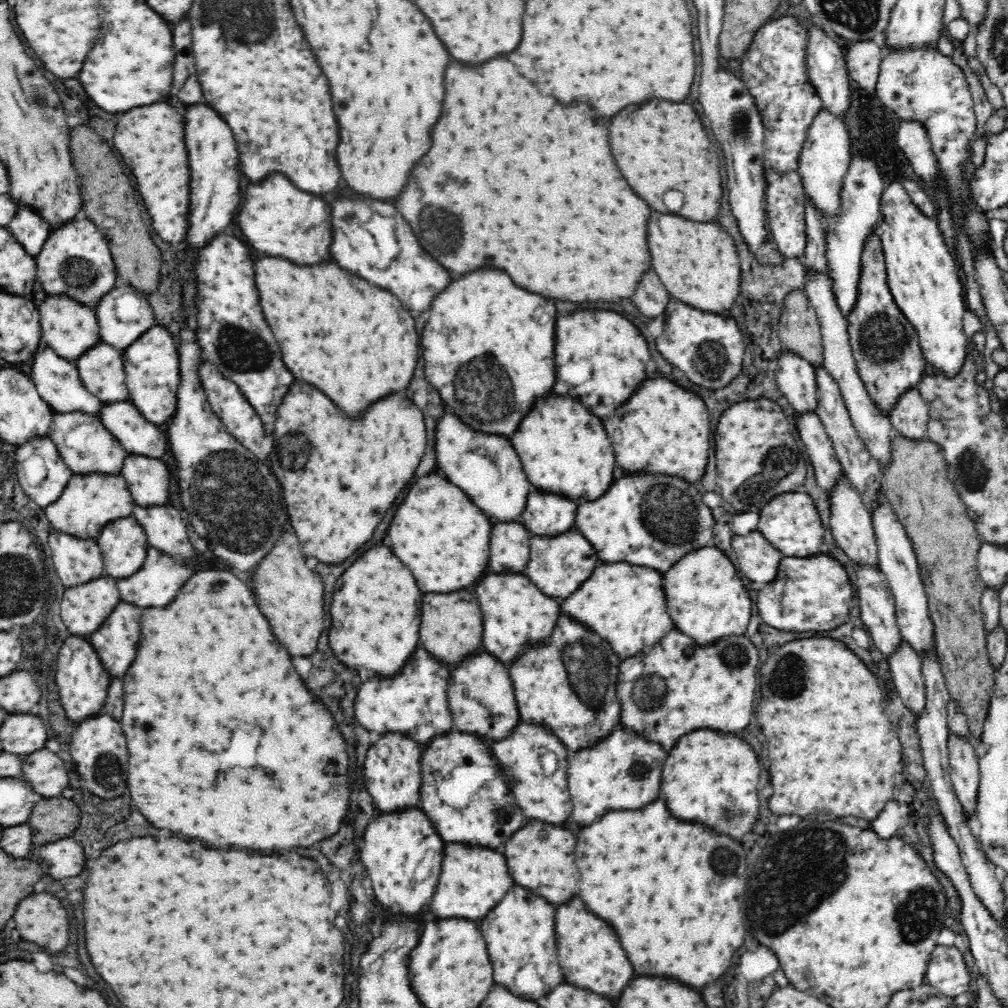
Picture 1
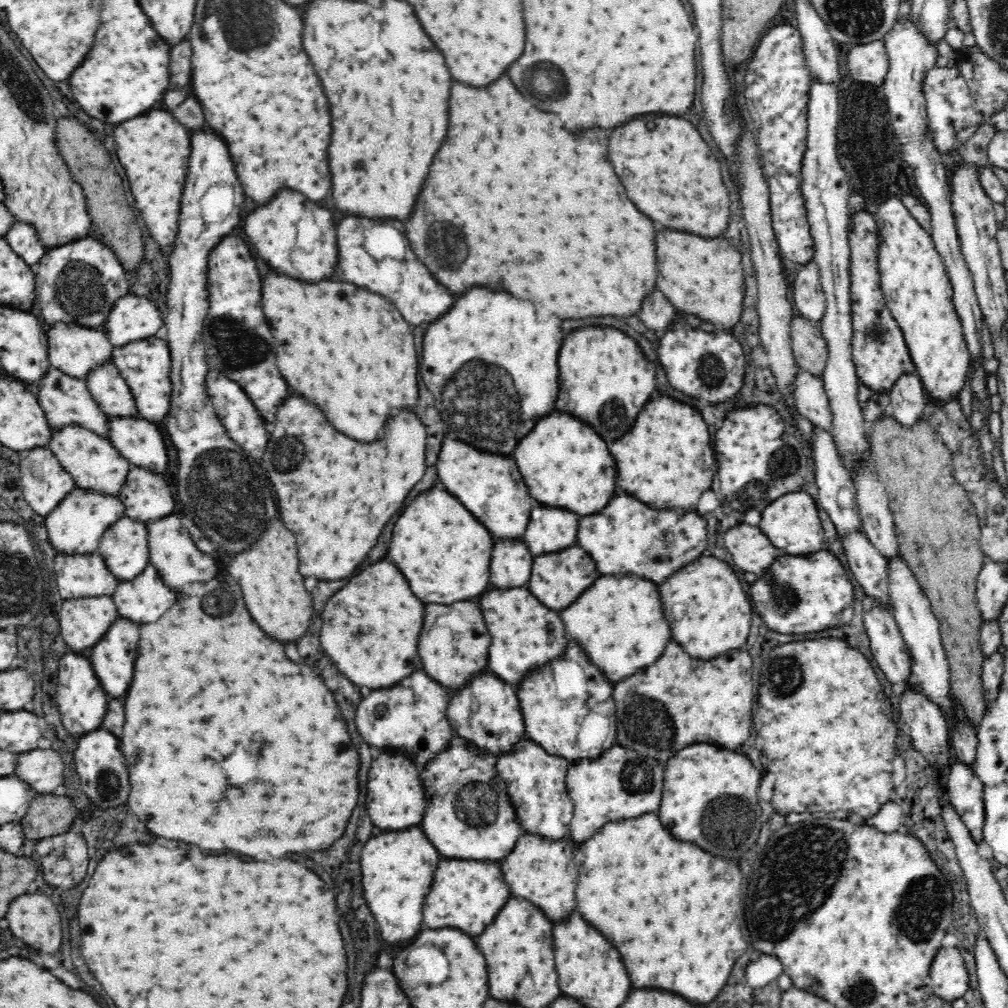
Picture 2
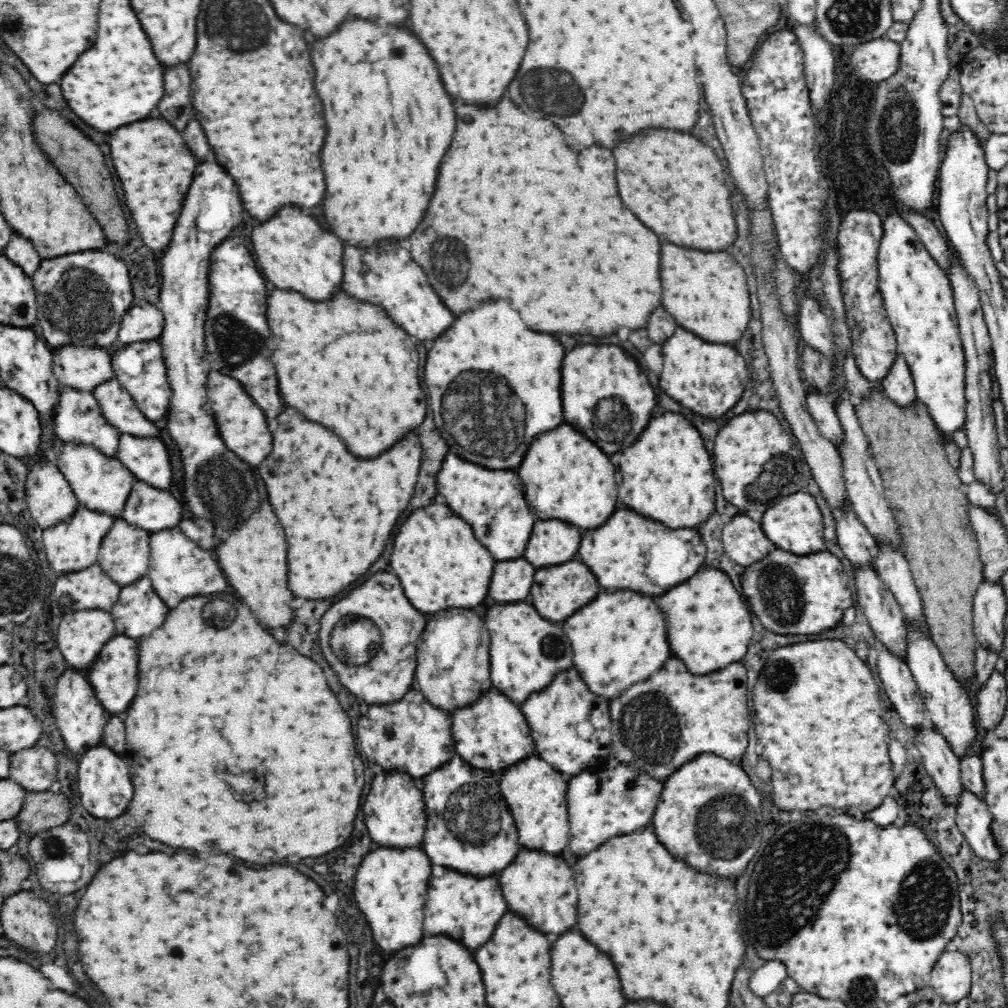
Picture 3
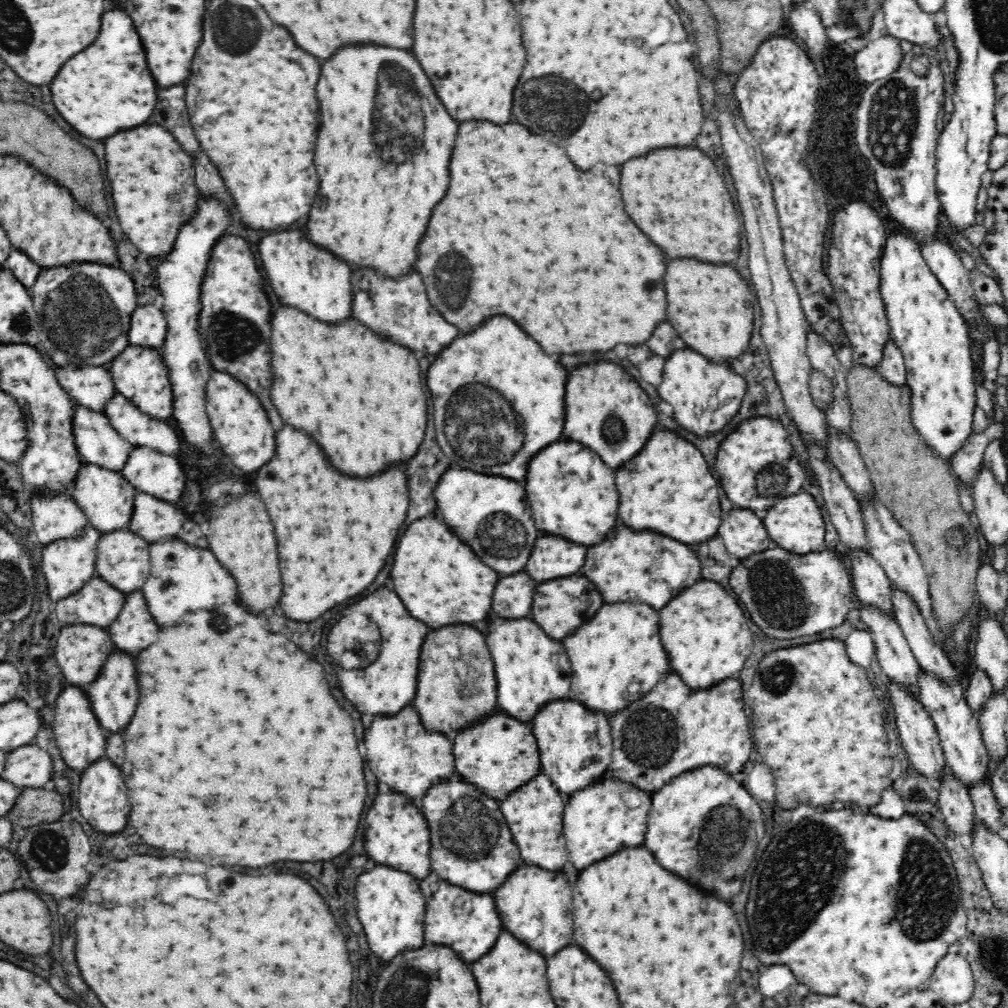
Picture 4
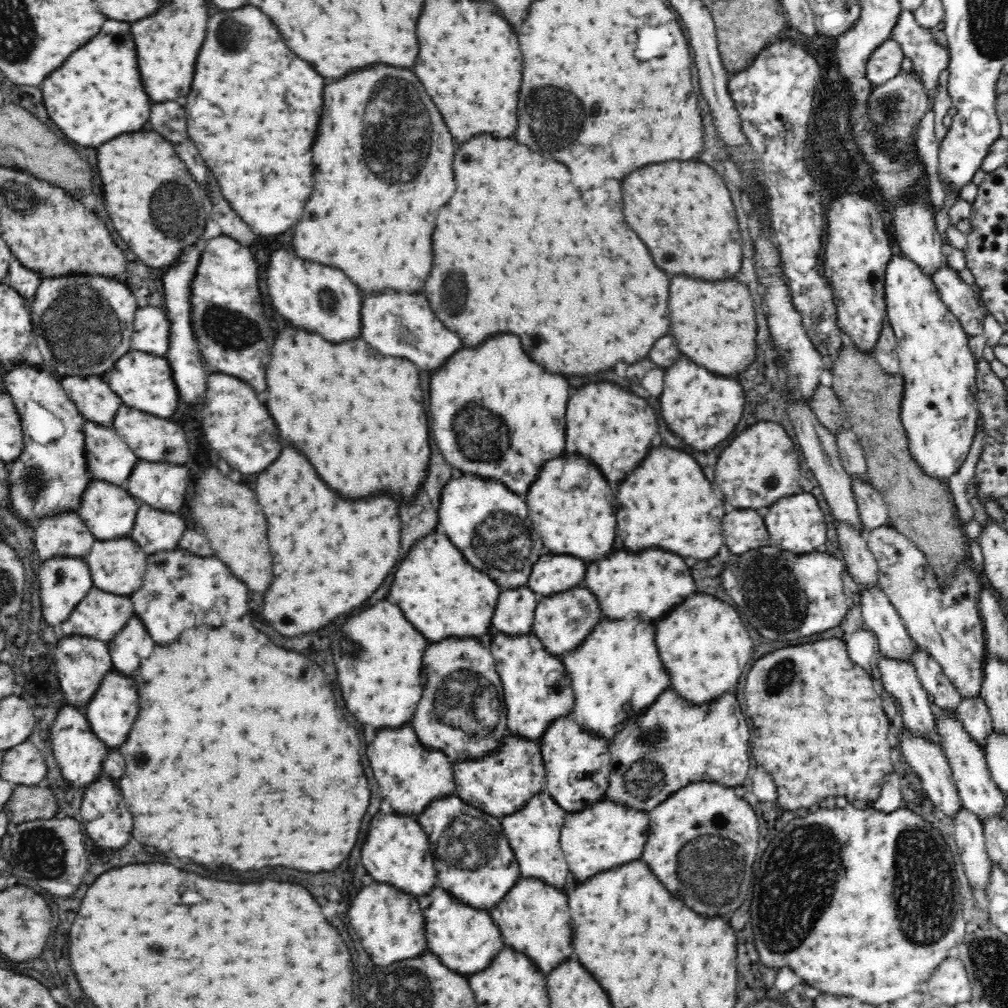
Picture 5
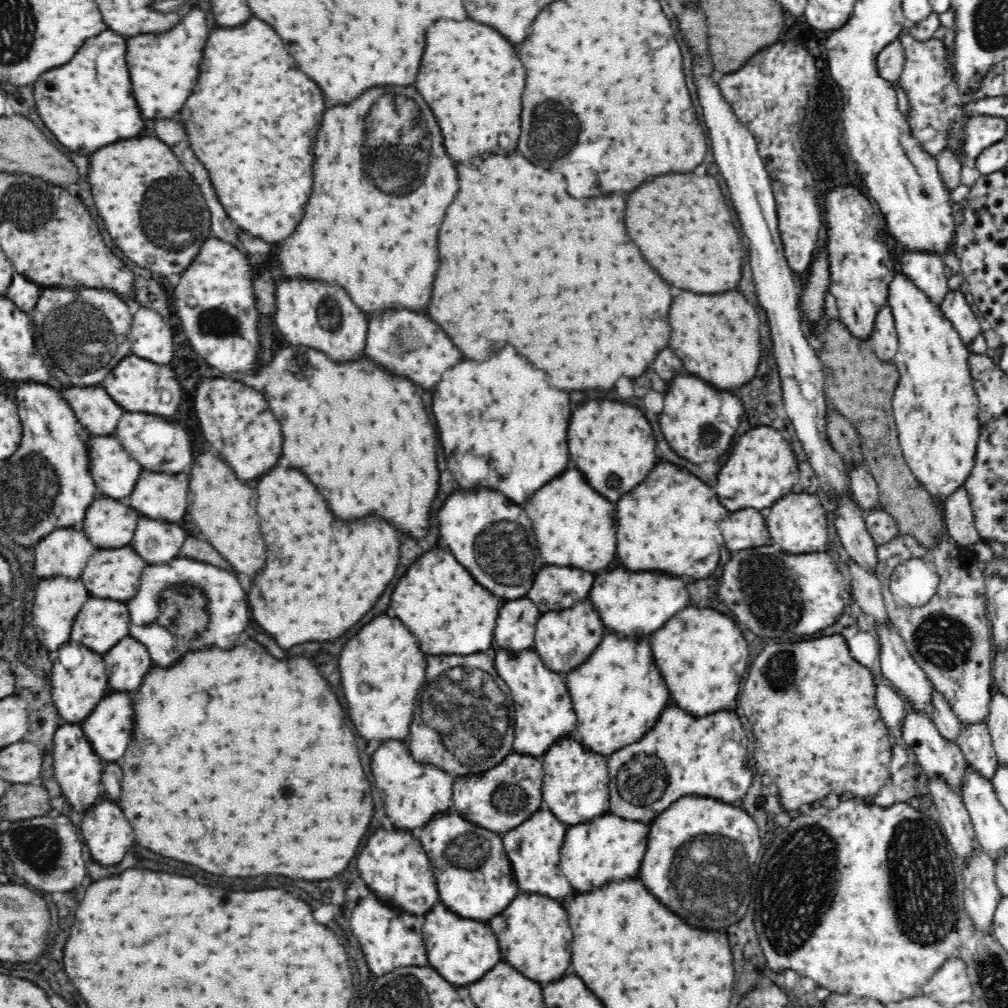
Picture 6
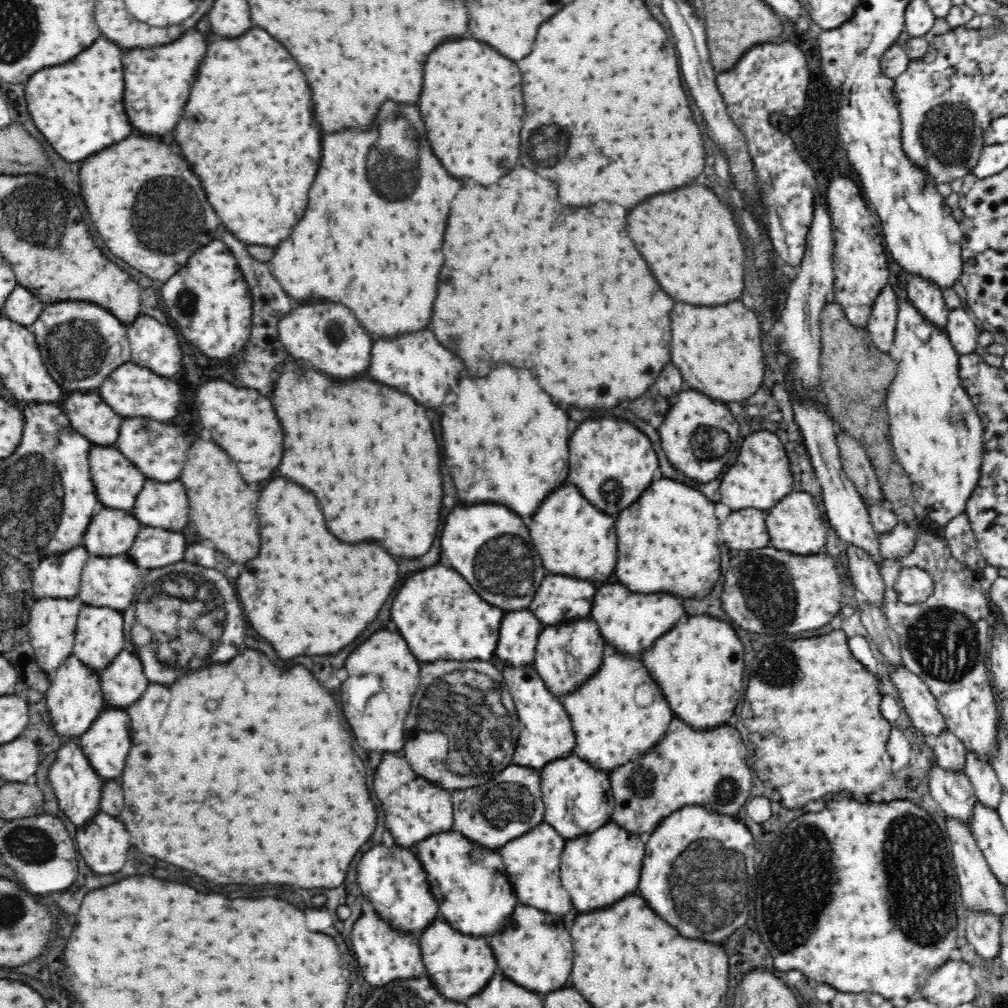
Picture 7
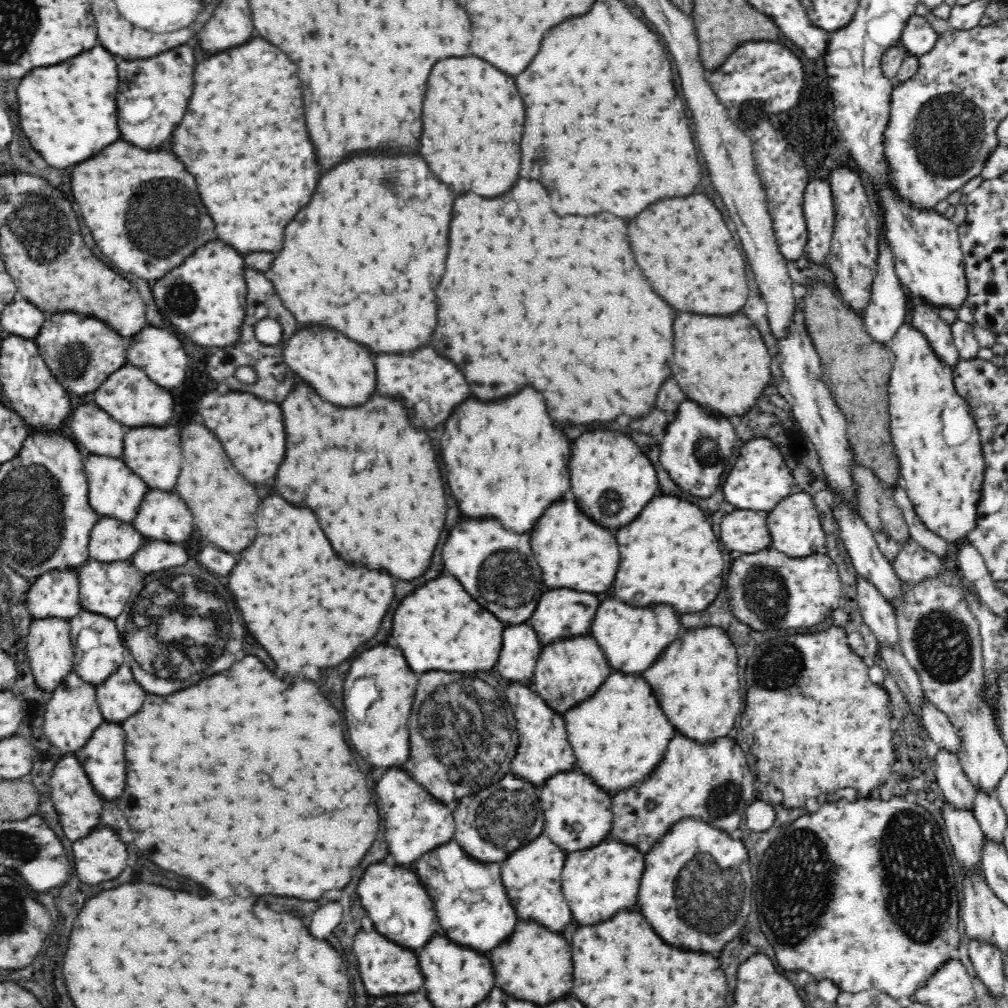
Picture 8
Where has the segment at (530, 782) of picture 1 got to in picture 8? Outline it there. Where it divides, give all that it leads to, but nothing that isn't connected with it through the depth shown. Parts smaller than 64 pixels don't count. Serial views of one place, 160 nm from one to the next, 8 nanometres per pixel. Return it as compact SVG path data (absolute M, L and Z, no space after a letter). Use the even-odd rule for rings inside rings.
M542 834L515 850L500 865L500 879L518 918L528 918L544 924L552 932L562 932L572 922L572 912L561 889L561 875L567 854Z

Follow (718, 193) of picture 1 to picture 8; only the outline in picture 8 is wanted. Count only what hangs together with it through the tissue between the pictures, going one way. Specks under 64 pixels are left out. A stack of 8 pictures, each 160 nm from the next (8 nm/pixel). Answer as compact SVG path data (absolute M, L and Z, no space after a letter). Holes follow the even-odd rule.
M702 195L687 196L686 198L666 199L648 207L628 224L630 230L630 246L636 256L642 274L650 282L650 286L660 294L670 306L680 312L704 314L704 316L730 316L740 312L748 298L746 284L746 262L744 256L734 242L732 232L726 228L721 213L711 200Z

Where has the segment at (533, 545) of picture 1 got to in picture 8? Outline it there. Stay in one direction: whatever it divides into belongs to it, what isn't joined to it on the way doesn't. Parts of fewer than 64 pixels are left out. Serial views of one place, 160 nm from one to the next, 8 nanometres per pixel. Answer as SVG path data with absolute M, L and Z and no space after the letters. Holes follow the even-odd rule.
M588 634L541 648L534 673L532 689L544 699L550 709L563 716L570 708L588 700L604 684L610 674L610 666L596 639Z

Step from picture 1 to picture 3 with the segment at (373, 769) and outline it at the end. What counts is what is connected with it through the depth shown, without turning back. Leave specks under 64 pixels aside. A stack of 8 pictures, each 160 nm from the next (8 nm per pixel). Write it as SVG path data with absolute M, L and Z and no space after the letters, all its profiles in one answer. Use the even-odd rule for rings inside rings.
M389 774L378 776L372 782L370 794L364 802L366 812L366 826L370 832L370 838L376 842L376 847L392 846L396 848L420 848L425 835L427 816L424 810L423 789L410 775Z

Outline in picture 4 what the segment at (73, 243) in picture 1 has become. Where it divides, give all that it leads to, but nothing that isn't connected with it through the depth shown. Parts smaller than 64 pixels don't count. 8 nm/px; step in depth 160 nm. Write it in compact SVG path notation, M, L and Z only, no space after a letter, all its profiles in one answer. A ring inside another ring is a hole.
M73 262L69 265L52 267L40 271L36 282L29 288L38 320L38 350L46 352L44 358L54 367L100 366L116 358L128 344L130 316L139 307L139 294L134 281L118 265L106 266L100 263Z

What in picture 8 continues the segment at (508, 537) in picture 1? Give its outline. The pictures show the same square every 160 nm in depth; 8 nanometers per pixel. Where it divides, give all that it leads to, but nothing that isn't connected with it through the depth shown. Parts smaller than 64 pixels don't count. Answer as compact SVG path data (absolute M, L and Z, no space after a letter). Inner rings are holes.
M527 624L508 626L504 630L504 646L496 670L510 683L532 687L541 648L532 627Z

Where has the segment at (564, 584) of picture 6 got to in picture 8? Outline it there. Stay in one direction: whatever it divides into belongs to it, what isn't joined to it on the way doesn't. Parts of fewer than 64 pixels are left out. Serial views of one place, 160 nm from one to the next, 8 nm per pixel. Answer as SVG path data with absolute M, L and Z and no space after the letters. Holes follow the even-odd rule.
M566 588L548 590L546 594L542 594L536 612L532 613L527 625L534 629L536 637L538 637L539 646L542 646L542 648L558 641L588 635L595 619L594 614L596 614L598 604L600 604L598 598L592 596L592 594L566 590Z

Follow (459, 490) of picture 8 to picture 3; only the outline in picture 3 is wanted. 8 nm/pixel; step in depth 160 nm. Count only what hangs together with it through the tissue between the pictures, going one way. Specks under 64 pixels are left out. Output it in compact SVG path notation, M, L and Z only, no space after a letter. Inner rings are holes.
M506 300L486 302L476 310L460 314L452 328L432 344L424 370L424 384L436 384L436 390L428 390L430 408L436 428L442 432L450 450L490 470L512 470L520 466L530 446L528 442L564 422L560 402L562 360L564 350L560 342L550 334L528 330L520 314Z

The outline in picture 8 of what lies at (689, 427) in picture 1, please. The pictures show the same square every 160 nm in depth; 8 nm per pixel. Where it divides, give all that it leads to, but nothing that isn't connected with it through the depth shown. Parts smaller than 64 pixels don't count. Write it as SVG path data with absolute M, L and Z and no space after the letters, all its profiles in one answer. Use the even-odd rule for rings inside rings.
M658 496L640 516L616 532L620 546L620 570L614 594L630 606L670 604L678 614L704 610L714 602L724 584L724 558L708 518L694 504L676 496Z

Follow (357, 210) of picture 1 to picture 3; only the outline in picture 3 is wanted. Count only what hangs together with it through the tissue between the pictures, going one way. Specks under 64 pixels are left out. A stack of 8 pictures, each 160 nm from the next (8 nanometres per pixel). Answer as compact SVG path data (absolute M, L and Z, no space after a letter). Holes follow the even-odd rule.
M408 240L402 242L402 250L386 250L378 258L372 256L372 252L364 252L354 246L344 246L343 258L342 288L354 298L366 300L366 303L372 302L386 310L388 317L410 336L428 343L428 340L436 340L444 330L448 330L448 326L452 326L452 312L442 306L438 294L430 288L424 270L416 262L412 262ZM364 266L368 266L366 274L362 274Z

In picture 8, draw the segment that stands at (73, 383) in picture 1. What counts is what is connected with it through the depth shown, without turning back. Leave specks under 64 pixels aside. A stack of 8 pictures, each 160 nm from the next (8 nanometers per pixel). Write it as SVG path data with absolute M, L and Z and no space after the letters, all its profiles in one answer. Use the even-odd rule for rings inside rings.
M86 456L84 458L84 474L88 481L88 502L96 514L102 517L118 518L132 524L136 518L140 503L148 492L146 484L118 458L104 456Z

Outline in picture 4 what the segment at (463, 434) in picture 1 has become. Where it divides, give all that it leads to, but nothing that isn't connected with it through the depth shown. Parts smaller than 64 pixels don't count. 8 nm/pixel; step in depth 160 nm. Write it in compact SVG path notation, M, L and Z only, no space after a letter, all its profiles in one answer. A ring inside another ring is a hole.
M448 470L438 481L434 489L434 496L437 502L438 518L448 524L448 528L472 546L472 552L492 570L498 570L501 577L513 575L524 570L527 560L530 558L536 539L541 535L536 530L532 512L526 506L526 492L524 486L500 476L484 476L471 470Z

